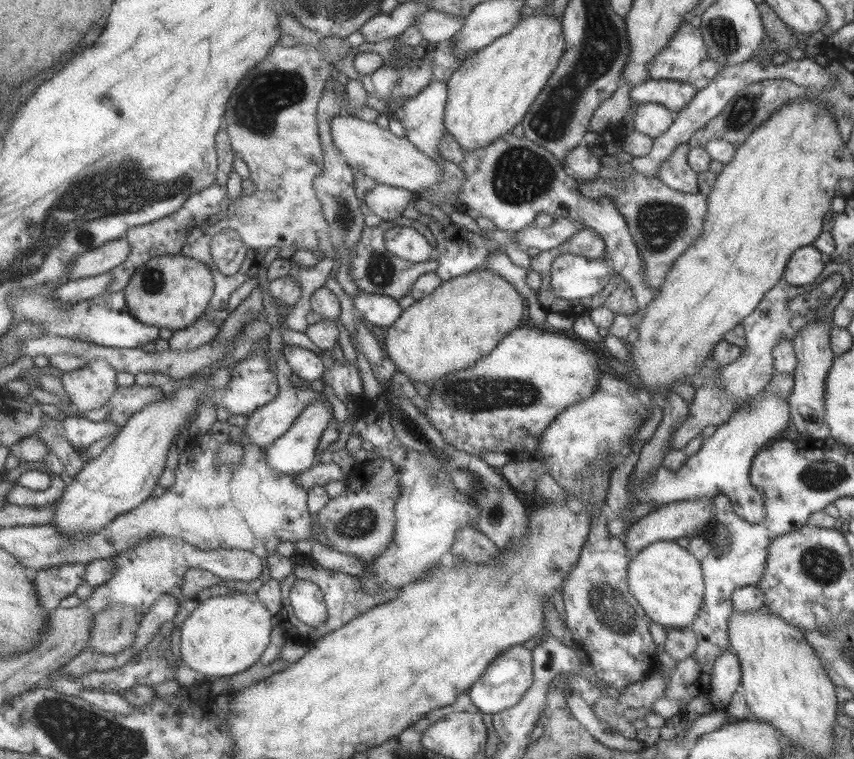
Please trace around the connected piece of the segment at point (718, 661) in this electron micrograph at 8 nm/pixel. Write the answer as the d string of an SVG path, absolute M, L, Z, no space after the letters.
M732 650L722 652L715 660L710 674L706 697L712 709L725 709L735 691L740 691L740 666Z

